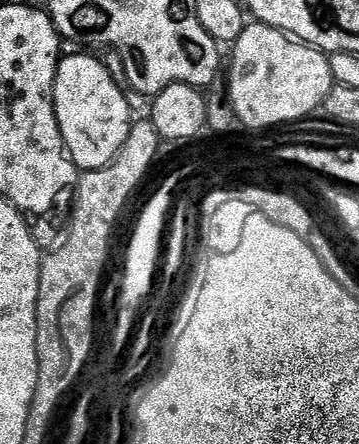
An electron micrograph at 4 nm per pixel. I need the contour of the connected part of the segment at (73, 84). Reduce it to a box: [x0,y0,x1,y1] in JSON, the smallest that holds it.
[55,51,133,171]

